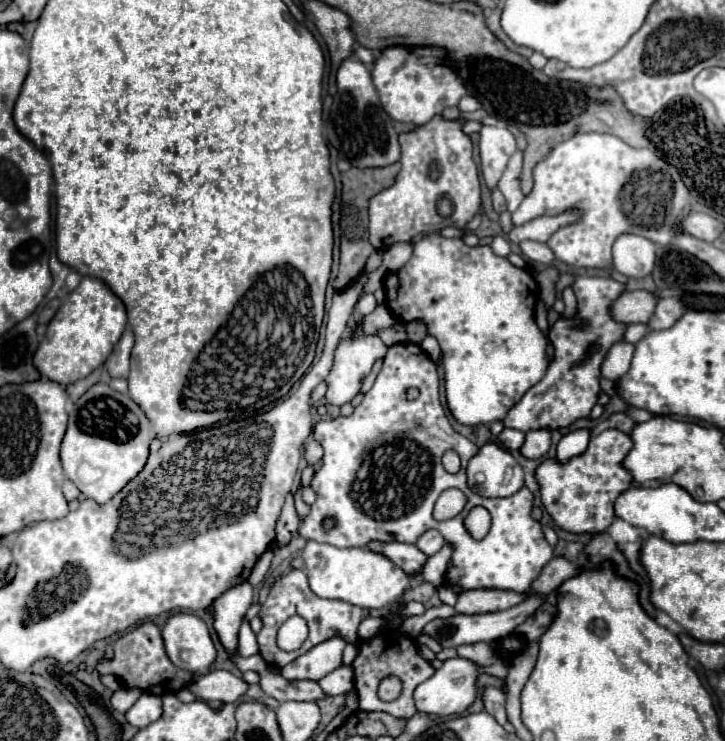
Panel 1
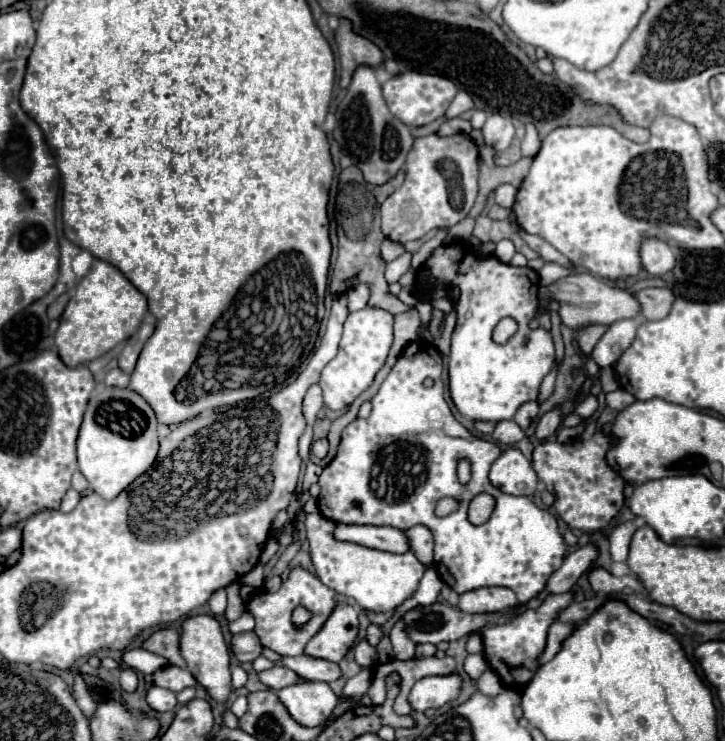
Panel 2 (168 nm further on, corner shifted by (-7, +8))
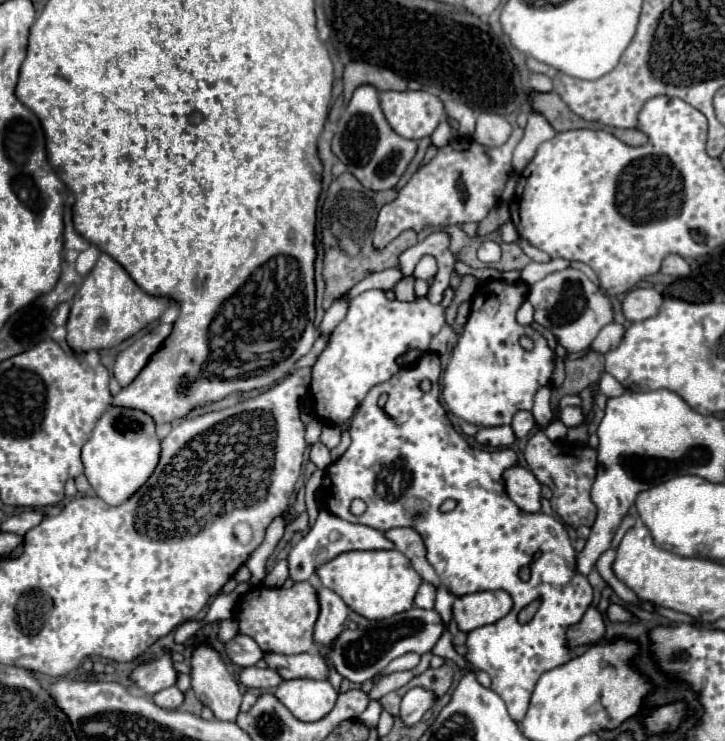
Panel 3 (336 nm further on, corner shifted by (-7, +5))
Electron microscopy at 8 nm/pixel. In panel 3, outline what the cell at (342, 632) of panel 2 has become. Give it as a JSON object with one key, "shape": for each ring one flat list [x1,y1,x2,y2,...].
{"shape":[[318,587,318,603,320,603,320,615,314,625,314,641,320,653,324,655,324,645,328,645,328,641,332,641,332,637,336,637,340,629,344,629,348,607,336,593,332,593,326,587]]}

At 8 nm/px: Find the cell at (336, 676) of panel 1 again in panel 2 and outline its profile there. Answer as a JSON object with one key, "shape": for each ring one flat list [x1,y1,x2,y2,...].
{"shape":[[264,648,262,656,274,660,276,664,288,666,290,670,294,670,298,676,308,678,308,680,316,680,316,682,334,682,342,676,342,668,334,662,328,660,320,660,320,658,308,658,306,654,296,656,296,658,286,658,286,656,278,656,276,652]]}

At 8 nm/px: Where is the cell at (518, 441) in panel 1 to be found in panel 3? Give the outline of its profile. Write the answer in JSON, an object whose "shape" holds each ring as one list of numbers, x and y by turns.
{"shape":[[510,425,482,427,482,429,478,429,478,433,474,437,476,437,478,443,490,445,490,447,510,447,514,443,514,439,516,439]]}

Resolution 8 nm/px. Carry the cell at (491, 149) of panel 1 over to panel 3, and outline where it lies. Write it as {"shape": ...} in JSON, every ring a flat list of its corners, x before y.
{"shape":[[480,113,476,119,476,129,472,139,484,147,500,147,508,141,512,133,510,123,496,113]]}

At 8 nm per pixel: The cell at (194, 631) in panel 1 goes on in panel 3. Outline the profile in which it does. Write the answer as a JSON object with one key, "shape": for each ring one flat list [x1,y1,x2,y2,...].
{"shape":[[198,645,192,655,192,689,198,701,208,707,216,719,236,721,242,703,238,681,230,675,220,655,208,645]]}

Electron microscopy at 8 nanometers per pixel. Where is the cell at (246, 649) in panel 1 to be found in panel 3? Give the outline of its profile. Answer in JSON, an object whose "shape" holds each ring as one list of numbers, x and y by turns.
{"shape":[[236,635,234,639,230,639,226,643,226,655,238,667,256,665,264,657,256,641,252,641,252,637,246,637,246,635]]}

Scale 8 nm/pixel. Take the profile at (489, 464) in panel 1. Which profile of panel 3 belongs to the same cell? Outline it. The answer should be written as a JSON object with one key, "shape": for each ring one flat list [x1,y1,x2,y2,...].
{"shape":[[516,465,504,473,504,481,506,493,522,511,526,513,540,511,540,483,528,469]]}

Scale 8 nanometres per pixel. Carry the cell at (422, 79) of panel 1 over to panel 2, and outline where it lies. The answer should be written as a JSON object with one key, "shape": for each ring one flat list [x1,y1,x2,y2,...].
{"shape":[[406,70,406,72,396,74,394,78,388,78,382,84,382,92,384,92,384,98,386,98,390,112,396,118,400,118,408,126,422,126,422,124,434,122,436,118,440,118,448,110,458,88,452,80,442,78,438,74,422,74,416,70]]}

